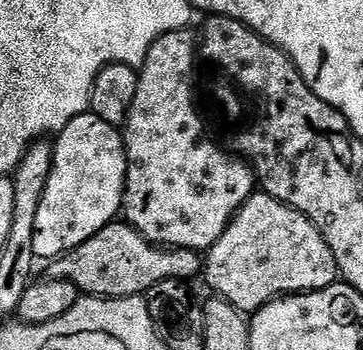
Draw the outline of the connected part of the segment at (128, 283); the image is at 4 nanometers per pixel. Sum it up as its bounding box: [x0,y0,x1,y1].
[48,221,204,299]

